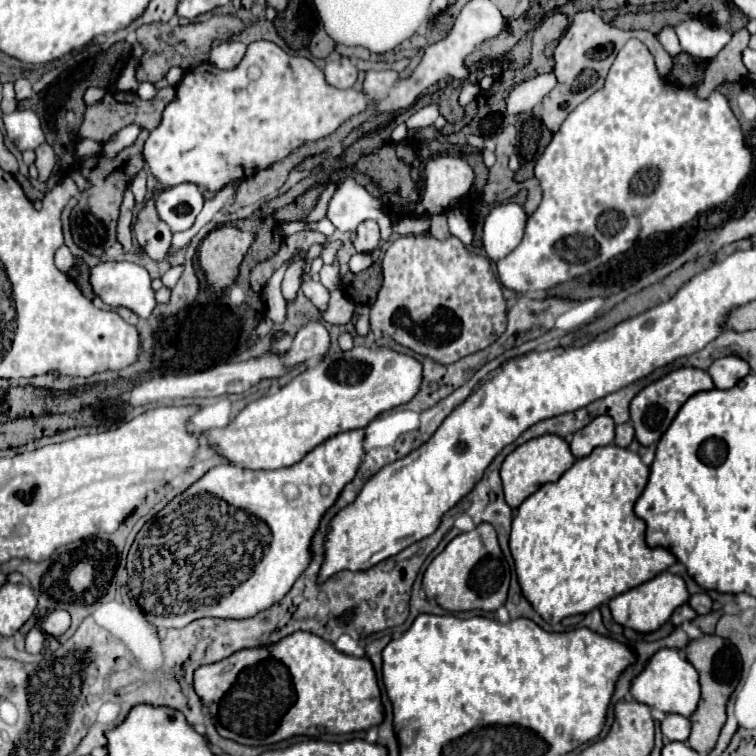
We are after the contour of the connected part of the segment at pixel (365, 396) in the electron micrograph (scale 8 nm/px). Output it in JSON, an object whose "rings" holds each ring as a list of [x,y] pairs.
{"rings":[[[354,346],[348,352],[328,354],[322,362],[310,366],[308,370],[292,378],[276,394],[262,396],[250,402],[226,428],[206,430],[204,436],[208,436],[210,448],[216,454],[228,458],[236,466],[242,464],[244,468],[252,468],[252,470],[286,468],[300,462],[310,450],[314,450],[318,444],[326,442],[328,438],[346,430],[366,428],[382,412],[406,404],[416,396],[420,384],[422,384],[422,364],[416,358],[382,346],[374,346],[374,348]]]}

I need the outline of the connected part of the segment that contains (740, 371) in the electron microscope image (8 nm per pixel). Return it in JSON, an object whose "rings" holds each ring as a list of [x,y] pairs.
{"rings":[[[724,356],[712,362],[712,366],[708,368],[708,374],[712,376],[716,388],[726,390],[726,388],[732,388],[736,382],[740,382],[744,376],[748,376],[750,366],[738,356]]]}

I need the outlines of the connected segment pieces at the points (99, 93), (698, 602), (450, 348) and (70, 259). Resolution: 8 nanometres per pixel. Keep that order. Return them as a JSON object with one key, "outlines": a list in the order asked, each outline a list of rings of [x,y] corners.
{"outlines":[[[[88,88],[86,94],[84,94],[84,102],[86,102],[86,106],[96,106],[96,104],[104,98],[106,92],[108,92],[106,88]]],[[[694,594],[690,596],[688,604],[698,612],[698,614],[708,614],[712,608],[712,598],[708,594]]],[[[424,234],[400,236],[388,246],[382,260],[382,270],[384,284],[376,302],[372,304],[370,326],[418,354],[430,356],[442,364],[452,364],[468,354],[488,348],[506,330],[506,300],[496,276],[492,274],[488,258],[468,252],[466,246],[454,236],[442,242]]],[[[62,246],[58,252],[56,252],[56,266],[58,270],[62,272],[68,272],[72,266],[74,266],[74,256],[70,254],[70,250],[66,246]]]]}

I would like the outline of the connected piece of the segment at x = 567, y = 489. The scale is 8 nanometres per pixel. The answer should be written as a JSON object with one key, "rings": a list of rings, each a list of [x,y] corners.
{"rings":[[[616,444],[600,446],[588,456],[578,458],[556,482],[544,484],[518,506],[516,516],[512,518],[510,552],[524,598],[548,624],[556,624],[566,616],[586,614],[602,602],[652,580],[676,562],[668,550],[646,546],[646,524],[634,514],[634,504],[646,488],[648,472],[650,468],[636,452]]]}

